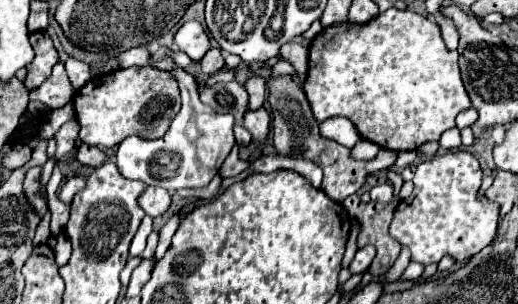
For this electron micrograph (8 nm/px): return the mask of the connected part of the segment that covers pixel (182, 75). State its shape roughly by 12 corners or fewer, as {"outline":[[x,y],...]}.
{"outline":[[173,74],[183,106],[157,140],[119,144],[121,176],[169,192],[207,186],[235,146],[233,114]]}

